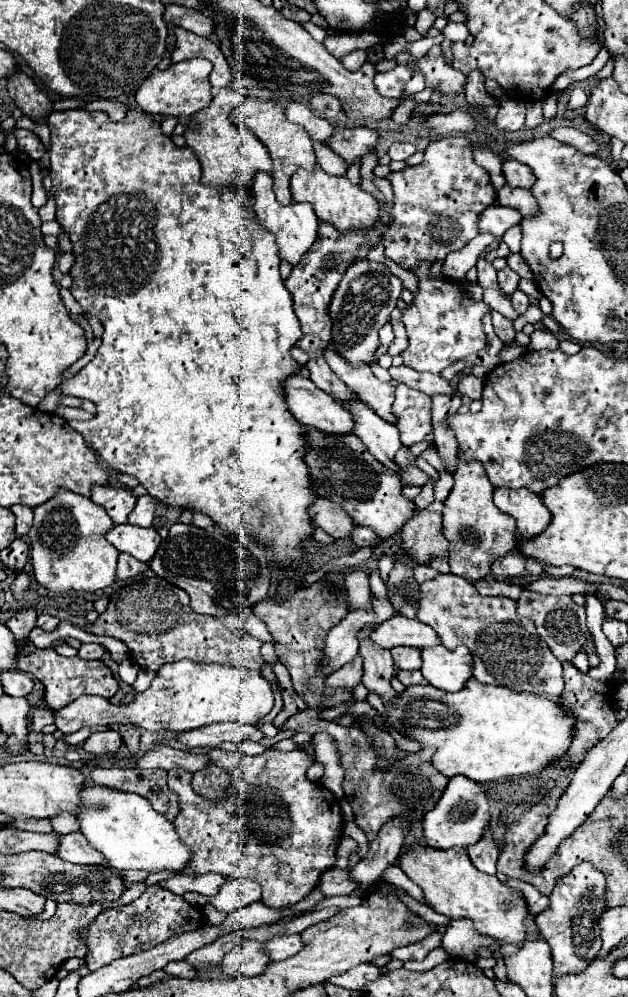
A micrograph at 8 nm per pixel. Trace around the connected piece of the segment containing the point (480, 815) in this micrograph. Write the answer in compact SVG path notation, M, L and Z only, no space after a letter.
M455 776L449 780L437 806L423 818L425 842L433 848L453 848L453 846L465 848L477 842L477 838L481 838L487 822L489 822L489 802L483 788L465 776Z

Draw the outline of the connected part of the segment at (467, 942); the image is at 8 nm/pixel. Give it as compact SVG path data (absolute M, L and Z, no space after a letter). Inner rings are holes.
M457 918L457 920L449 922L449 926L445 928L445 934L443 934L443 940L441 940L441 948L451 958L459 958L459 960L467 960L467 962L477 960L477 950L479 948L489 948L497 958L497 964L493 968L495 976L499 980L507 980L503 956L499 956L501 942L477 932L473 922L465 922L465 918Z

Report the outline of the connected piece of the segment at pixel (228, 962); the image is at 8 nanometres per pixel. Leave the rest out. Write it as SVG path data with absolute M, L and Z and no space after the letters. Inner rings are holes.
M243 940L231 952L225 954L221 970L229 976L259 976L269 966L271 958L263 948L263 942Z

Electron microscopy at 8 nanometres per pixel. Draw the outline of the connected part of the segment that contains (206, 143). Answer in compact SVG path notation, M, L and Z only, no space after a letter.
M221 88L215 92L211 104L205 110L199 110L197 114L189 116L189 124L185 130L185 140L187 146L191 150L195 150L199 162L201 162L201 182L207 186L221 186L221 184L229 184L229 186L237 186L237 188L245 188L245 192L251 188L253 184L253 176L261 170L265 172L273 172L271 166L271 158L269 158L269 150L265 150L265 144L261 140L257 140L257 136L247 130L237 126L231 120L231 112L239 106L239 102L243 100L243 94L239 90L229 90L229 88Z

